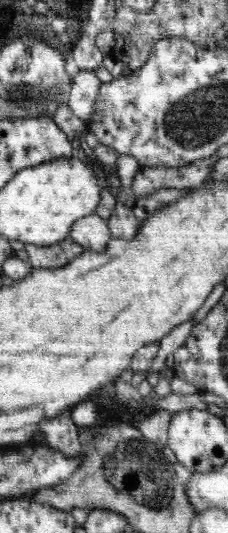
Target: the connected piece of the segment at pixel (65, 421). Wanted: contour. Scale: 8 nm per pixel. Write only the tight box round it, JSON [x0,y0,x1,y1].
[39,414,82,458]

